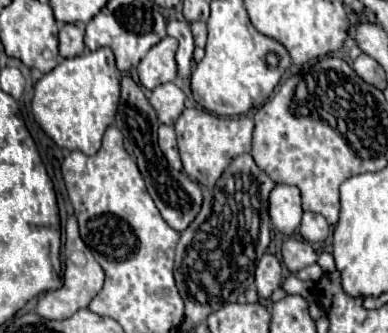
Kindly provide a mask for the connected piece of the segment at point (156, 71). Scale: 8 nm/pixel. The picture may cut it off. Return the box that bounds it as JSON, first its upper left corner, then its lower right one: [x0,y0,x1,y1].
[137,36,177,90]

